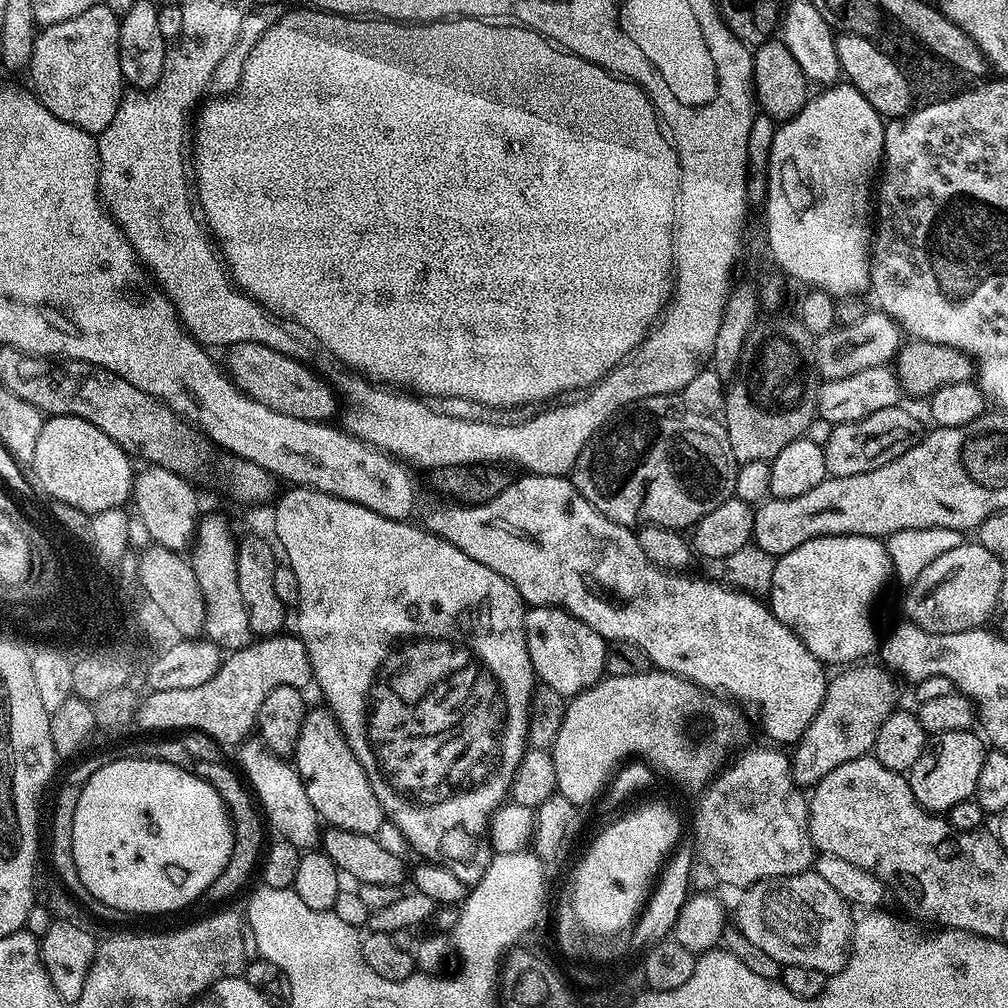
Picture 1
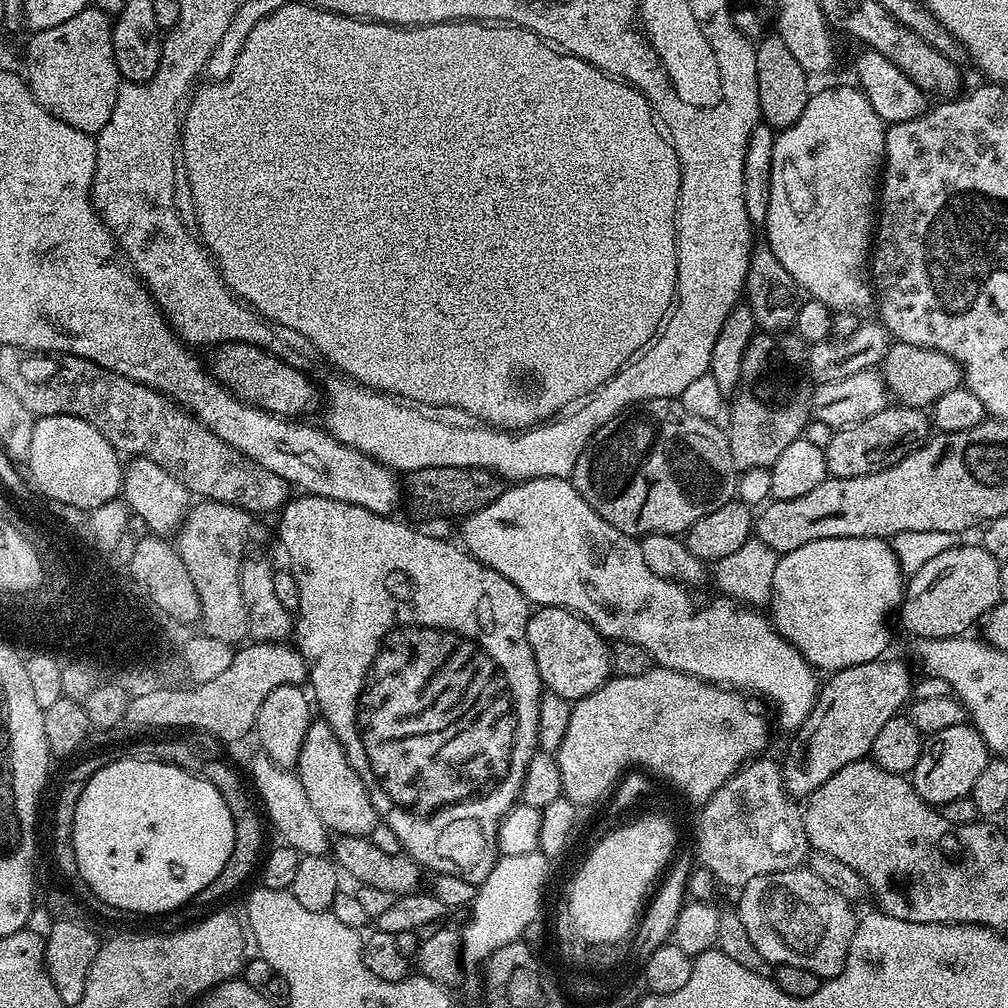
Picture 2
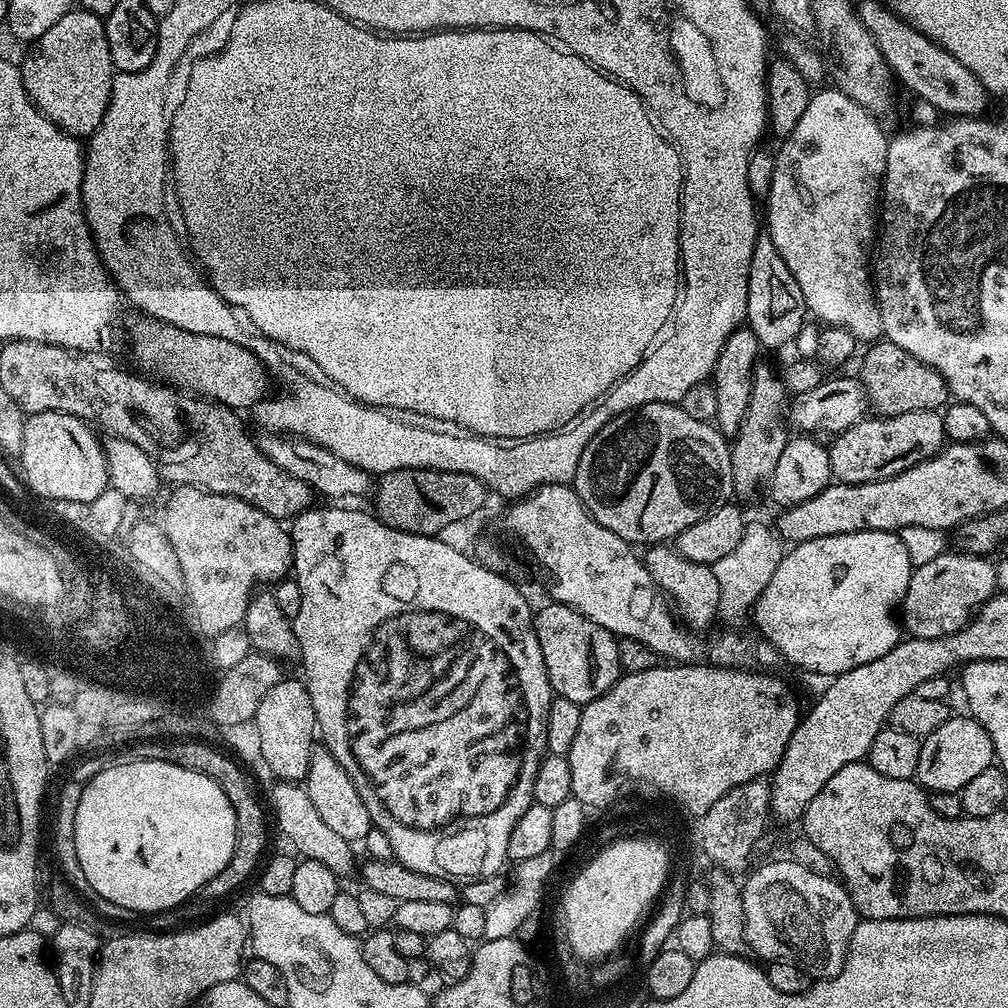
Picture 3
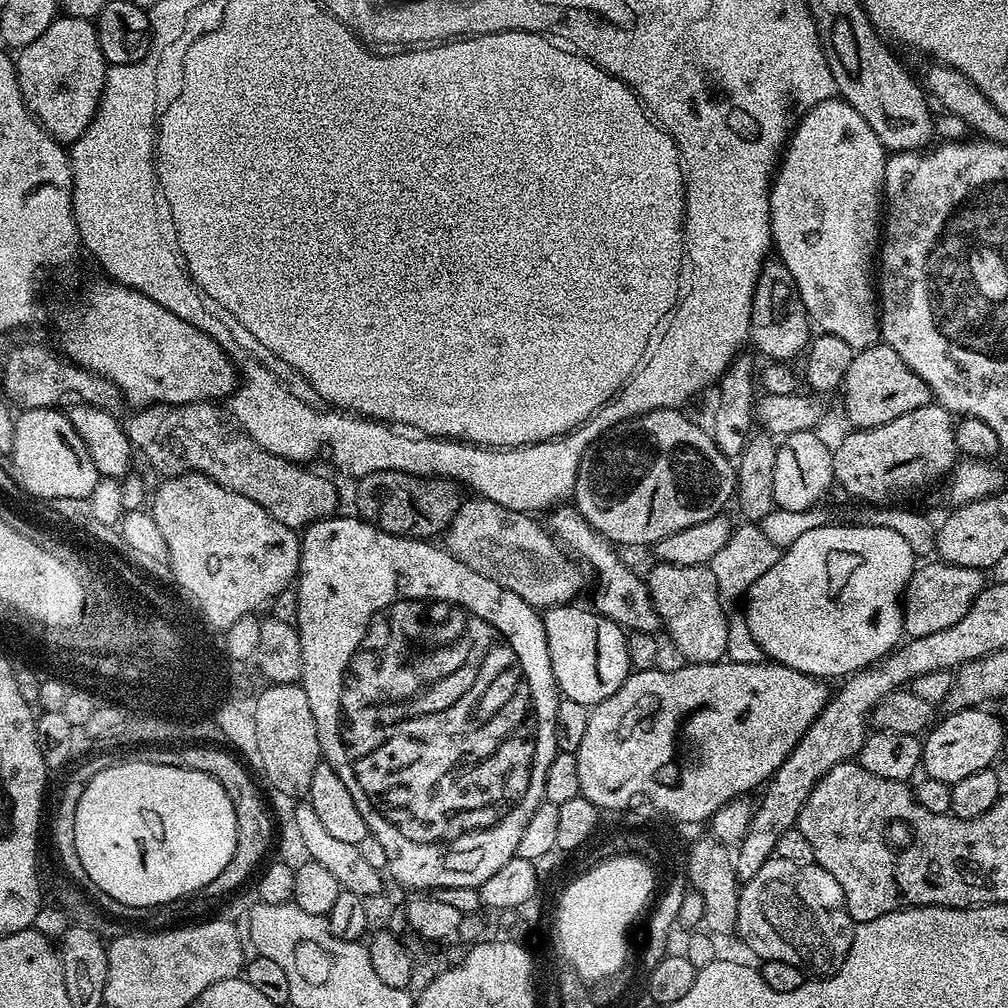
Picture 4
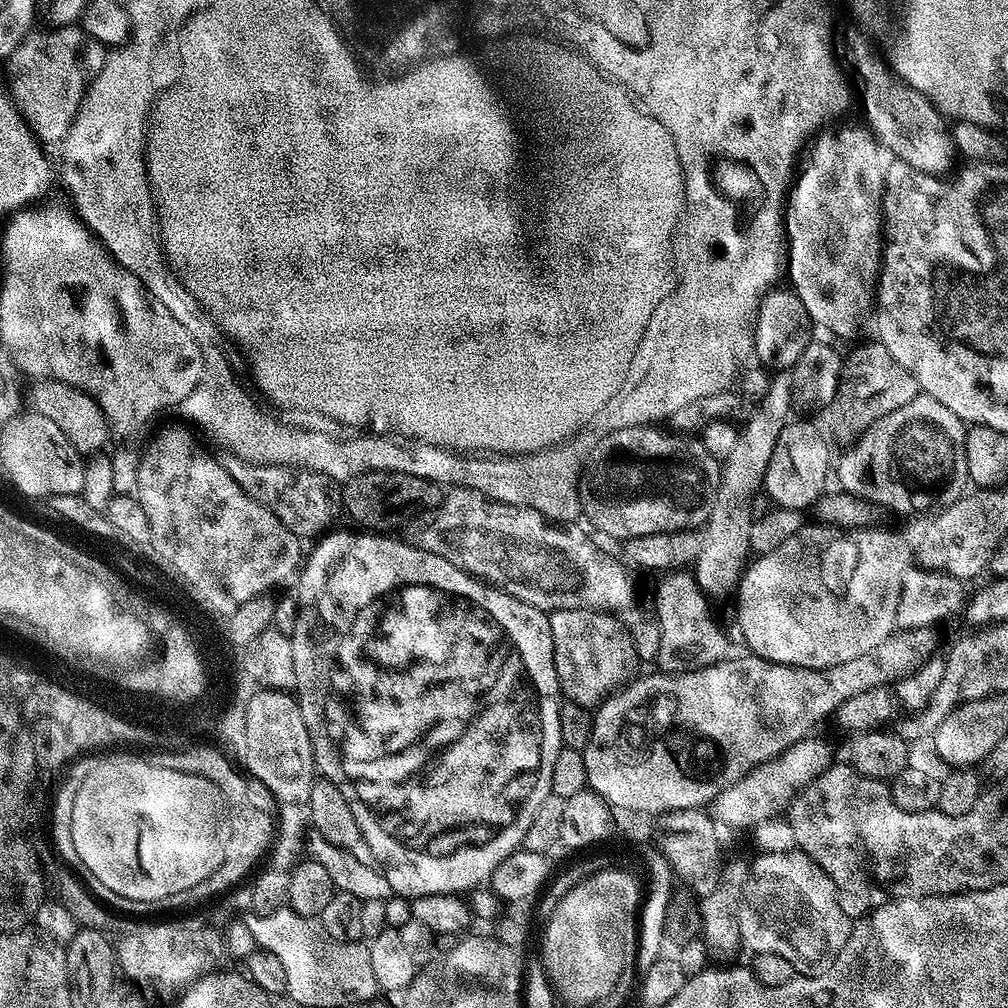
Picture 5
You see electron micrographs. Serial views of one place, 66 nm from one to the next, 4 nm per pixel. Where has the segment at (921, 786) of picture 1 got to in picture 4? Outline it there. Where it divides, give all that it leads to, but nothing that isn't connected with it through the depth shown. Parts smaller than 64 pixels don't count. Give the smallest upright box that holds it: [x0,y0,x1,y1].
[922,707,1004,785]

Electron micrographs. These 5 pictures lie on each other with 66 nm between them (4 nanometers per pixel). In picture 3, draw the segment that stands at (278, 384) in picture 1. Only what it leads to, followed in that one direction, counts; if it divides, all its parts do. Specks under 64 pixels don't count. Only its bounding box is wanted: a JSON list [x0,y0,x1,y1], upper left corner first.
[132,318,270,410]

